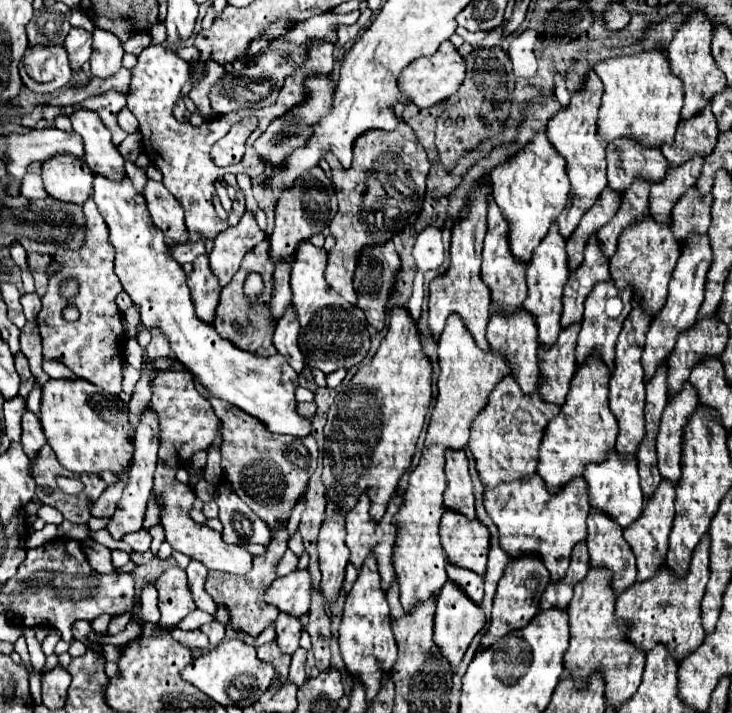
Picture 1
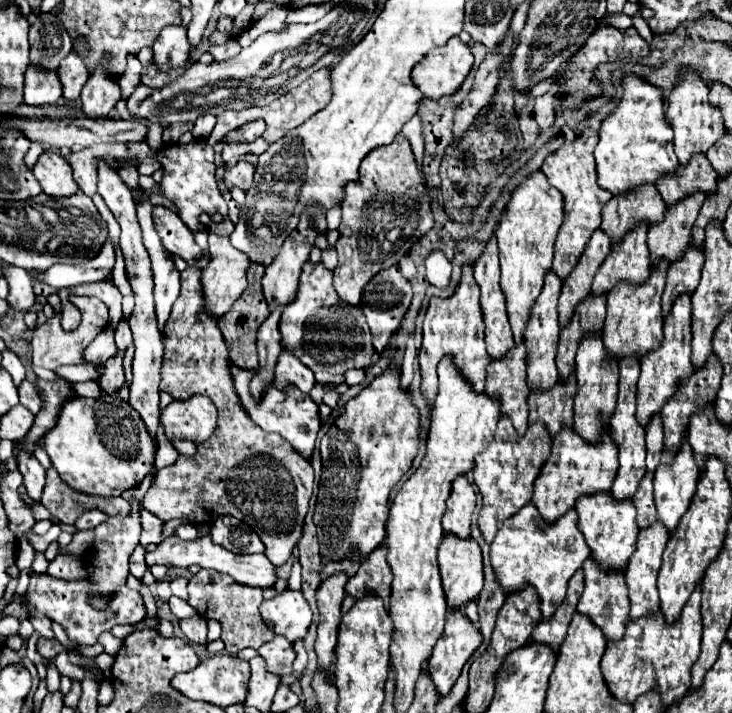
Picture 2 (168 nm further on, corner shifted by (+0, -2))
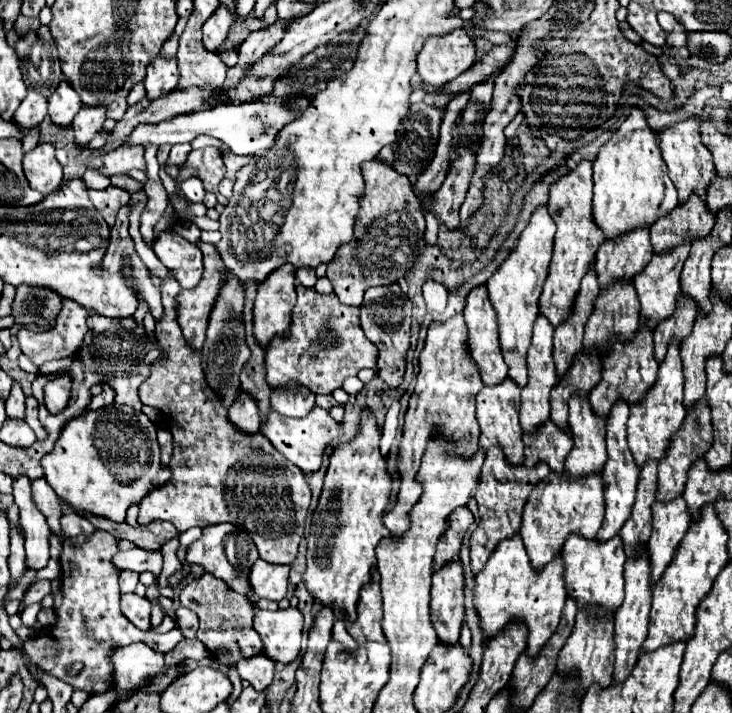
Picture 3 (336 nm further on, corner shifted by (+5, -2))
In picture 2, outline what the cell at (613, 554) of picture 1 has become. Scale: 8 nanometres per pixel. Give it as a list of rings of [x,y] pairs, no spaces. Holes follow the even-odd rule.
[[[590,558],[584,562],[584,578],[586,578],[586,588],[580,596],[578,602],[578,612],[592,618],[592,624],[596,624],[606,640],[620,640],[624,636],[624,624],[630,620],[630,602],[628,602],[628,588],[624,582],[624,574],[610,574],[598,568]]]

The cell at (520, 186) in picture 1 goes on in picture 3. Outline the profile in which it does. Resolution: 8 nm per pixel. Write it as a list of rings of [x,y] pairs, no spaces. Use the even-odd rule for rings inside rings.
[[[547,206],[535,208],[515,248],[509,252],[509,256],[501,262],[501,266],[493,272],[493,276],[487,282],[489,300],[495,306],[499,316],[499,342],[509,366],[509,376],[515,376],[515,380],[519,380],[521,386],[527,382],[525,354],[531,342],[533,322],[539,312],[539,296],[541,296],[543,280],[547,276],[549,262],[551,262],[553,238],[555,238],[555,222],[551,220]]]

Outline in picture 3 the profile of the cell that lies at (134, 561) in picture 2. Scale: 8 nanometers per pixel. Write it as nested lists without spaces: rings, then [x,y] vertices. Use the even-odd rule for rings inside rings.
[[[123,570],[119,576],[119,586],[121,586],[121,594],[125,592],[135,592],[139,582],[139,572],[131,572],[131,570]]]

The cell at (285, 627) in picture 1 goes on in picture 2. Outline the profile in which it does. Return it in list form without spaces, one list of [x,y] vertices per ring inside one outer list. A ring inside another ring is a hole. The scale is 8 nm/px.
[[[274,636],[272,642],[264,644],[258,654],[264,658],[266,662],[266,670],[272,672],[274,676],[284,676],[290,672],[292,662],[296,658],[292,644],[288,640],[284,640],[282,636]]]

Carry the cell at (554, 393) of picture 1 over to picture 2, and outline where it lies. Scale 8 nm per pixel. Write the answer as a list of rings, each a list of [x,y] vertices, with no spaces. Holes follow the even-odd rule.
[[[574,374],[566,380],[566,384],[556,384],[548,392],[532,392],[528,398],[528,420],[530,424],[542,422],[548,428],[550,438],[560,432],[564,424],[572,424],[574,420],[574,410],[572,410],[572,400],[576,394],[574,386]]]

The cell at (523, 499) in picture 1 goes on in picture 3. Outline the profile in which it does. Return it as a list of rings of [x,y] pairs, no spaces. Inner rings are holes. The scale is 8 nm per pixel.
[[[519,532],[507,540],[501,540],[501,544],[489,556],[485,568],[477,574],[475,584],[475,608],[481,616],[483,634],[491,638],[501,632],[509,622],[523,620],[529,626],[527,652],[539,652],[539,644],[545,644],[553,636],[555,626],[561,620],[561,610],[567,598],[563,570],[565,568],[561,552],[549,564],[545,564],[543,570],[535,570]]]

